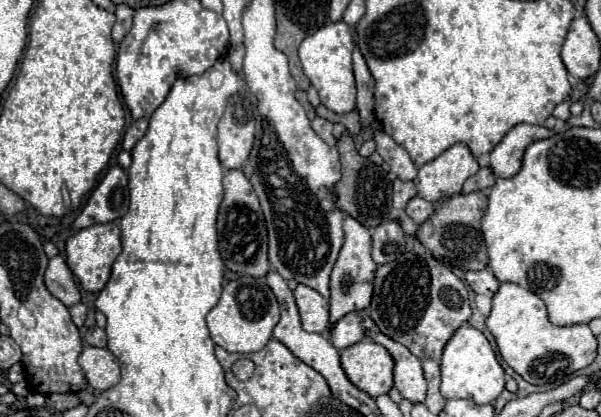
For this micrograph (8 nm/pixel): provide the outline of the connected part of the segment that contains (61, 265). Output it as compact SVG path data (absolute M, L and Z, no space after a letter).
M60 255L52 257L48 261L46 273L44 273L44 283L46 283L46 289L56 299L60 299L66 307L72 307L72 305L80 303L80 291L74 283L74 277L72 277L66 261Z

